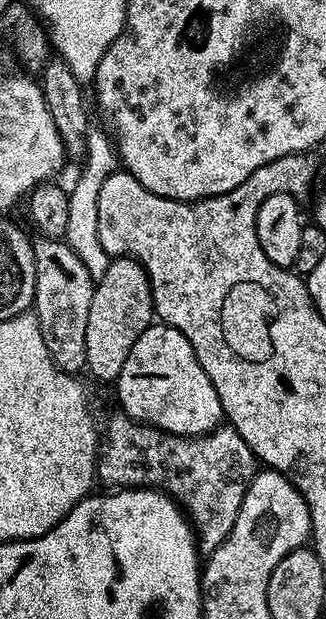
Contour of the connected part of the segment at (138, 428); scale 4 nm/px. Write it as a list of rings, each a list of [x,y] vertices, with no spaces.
[[[123,414],[110,417],[108,425],[103,425],[96,457],[96,479],[101,485],[109,484],[112,490],[155,488],[172,497],[184,509],[204,554],[218,550],[234,530],[234,518],[257,471],[255,454],[230,426],[215,428],[205,436],[175,436]]]

